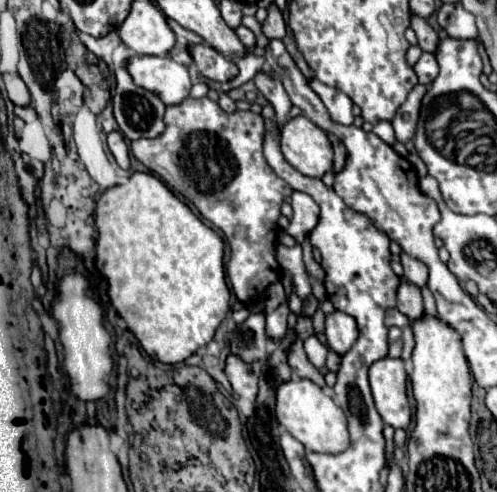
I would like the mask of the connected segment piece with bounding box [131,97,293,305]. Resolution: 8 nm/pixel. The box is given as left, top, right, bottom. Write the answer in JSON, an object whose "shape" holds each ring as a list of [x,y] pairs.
{"shape":[[[187,97],[183,103],[167,107],[165,127],[155,139],[133,141],[131,153],[223,231],[231,247],[227,277],[233,293],[245,305],[261,303],[267,287],[279,281],[281,267],[275,257],[277,219],[281,203],[293,193],[267,167],[263,155],[263,117],[253,111],[235,111],[229,115],[207,97]]]}

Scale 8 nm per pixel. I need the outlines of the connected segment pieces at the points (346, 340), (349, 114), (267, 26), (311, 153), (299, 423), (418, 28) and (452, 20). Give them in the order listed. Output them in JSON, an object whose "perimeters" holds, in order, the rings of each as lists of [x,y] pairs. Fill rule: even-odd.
{"perimeters":[[[[333,311],[325,317],[325,337],[327,337],[327,345],[343,355],[351,349],[351,345],[355,343],[359,335],[357,323],[355,319],[351,319],[351,315],[343,313],[343,311]]],[[[317,79],[311,81],[311,89],[319,95],[319,99],[323,101],[323,105],[327,107],[329,111],[329,117],[333,123],[339,123],[339,125],[353,125],[353,101],[339,89],[333,89],[333,87],[327,87],[323,83],[319,83]]],[[[275,3],[269,5],[269,15],[267,15],[265,23],[263,23],[263,35],[267,39],[283,39],[285,37],[285,29],[287,27],[285,27],[281,11],[275,7]]],[[[305,115],[291,119],[281,129],[283,157],[303,175],[321,179],[333,167],[333,149],[327,133]]],[[[309,379],[285,381],[277,389],[277,407],[275,417],[287,433],[291,433],[307,451],[317,453],[341,453],[349,447],[347,419],[343,411],[335,405],[335,401]]],[[[411,13],[411,29],[415,31],[415,35],[419,39],[419,47],[423,51],[435,51],[435,47],[437,47],[437,33],[431,29],[431,25],[423,17]]],[[[443,3],[437,11],[439,25],[455,39],[473,39],[477,37],[475,17],[463,9],[461,3]]]]}

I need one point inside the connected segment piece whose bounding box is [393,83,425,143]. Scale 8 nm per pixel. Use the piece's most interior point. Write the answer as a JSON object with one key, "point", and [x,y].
{"point":[405,119]}

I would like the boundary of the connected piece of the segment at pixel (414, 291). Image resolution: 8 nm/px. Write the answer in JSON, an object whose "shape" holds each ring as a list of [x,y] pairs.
{"shape":[[[401,279],[401,287],[397,291],[397,309],[403,315],[407,315],[409,321],[421,319],[425,315],[425,307],[423,307],[423,297],[421,297],[419,287]]]}

